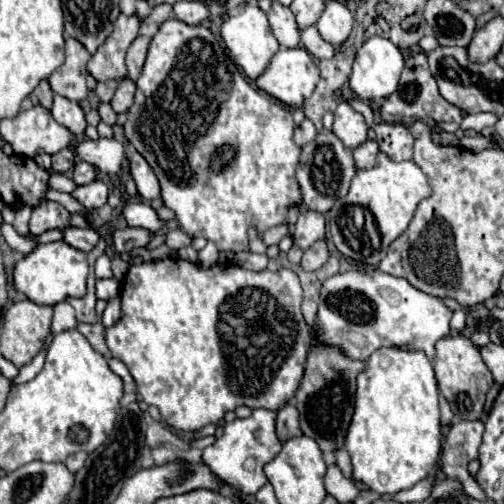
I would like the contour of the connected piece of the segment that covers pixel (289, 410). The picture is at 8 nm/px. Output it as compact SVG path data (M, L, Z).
M285 404L277 412L277 436L281 442L287 442L297 434L299 434L299 412L293 404Z

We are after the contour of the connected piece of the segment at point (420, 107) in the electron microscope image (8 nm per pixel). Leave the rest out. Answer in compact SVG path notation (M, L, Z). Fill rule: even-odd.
M423 52L411 54L405 60L405 68L401 74L401 82L395 94L391 94L383 106L381 106L381 118L385 122L397 122L397 120L405 120L405 118L413 118L413 120L433 120L441 130L445 132L457 132L461 126L461 110L453 104L449 104L437 88L437 82L433 80L429 66L427 66L427 56Z

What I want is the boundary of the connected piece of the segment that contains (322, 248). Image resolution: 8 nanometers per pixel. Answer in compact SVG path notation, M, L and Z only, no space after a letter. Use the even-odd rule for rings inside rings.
M317 240L311 248L303 252L301 266L303 270L319 270L327 262L327 258L329 258L329 250L327 250L325 240Z

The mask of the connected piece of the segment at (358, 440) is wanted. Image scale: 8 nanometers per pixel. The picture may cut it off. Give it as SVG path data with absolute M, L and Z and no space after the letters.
M379 348L367 358L367 368L357 376L355 414L345 438L345 448L351 456L353 478L365 482L379 494L395 494L411 488L437 468L441 452L441 422L439 422L439 386L433 366L423 350Z

